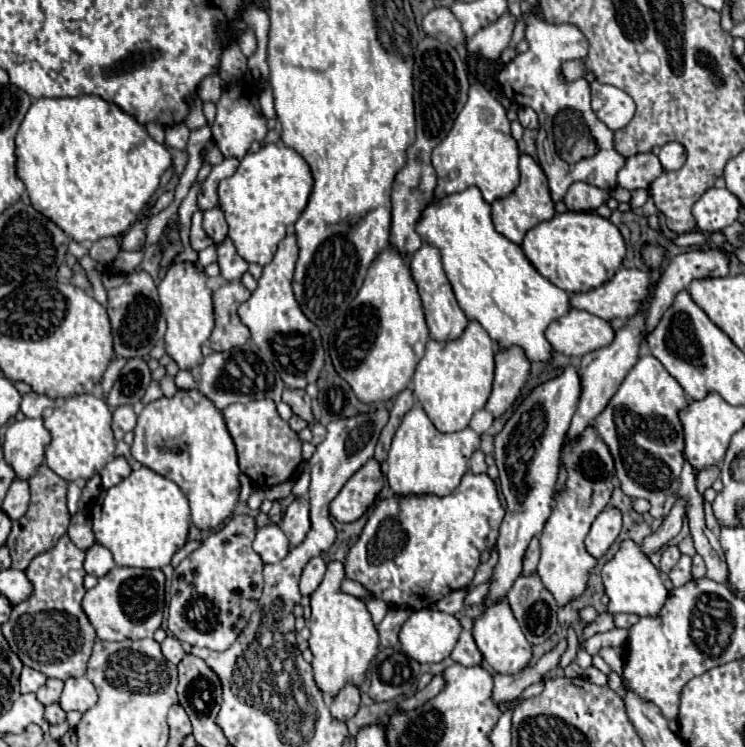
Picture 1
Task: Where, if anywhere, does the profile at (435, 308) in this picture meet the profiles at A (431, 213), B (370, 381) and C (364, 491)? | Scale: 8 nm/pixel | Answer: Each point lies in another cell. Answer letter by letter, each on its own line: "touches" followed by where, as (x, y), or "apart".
A: touches (447, 278)
B: touches (419, 297)
C: apart

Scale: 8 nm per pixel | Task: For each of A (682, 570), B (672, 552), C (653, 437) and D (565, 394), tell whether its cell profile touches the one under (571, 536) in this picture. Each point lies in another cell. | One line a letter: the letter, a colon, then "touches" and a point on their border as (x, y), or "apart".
A: apart
B: apart
C: touches (609, 451)
D: touches (549, 513)

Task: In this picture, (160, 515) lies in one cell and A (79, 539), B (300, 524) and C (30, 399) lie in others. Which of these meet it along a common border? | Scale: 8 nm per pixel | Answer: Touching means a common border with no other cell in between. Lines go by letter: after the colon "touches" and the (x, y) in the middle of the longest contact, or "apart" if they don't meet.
A: touches (91, 527)
B: apart
C: apart

